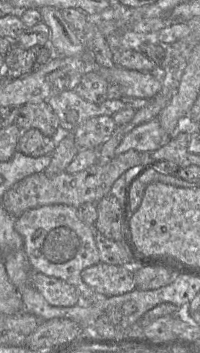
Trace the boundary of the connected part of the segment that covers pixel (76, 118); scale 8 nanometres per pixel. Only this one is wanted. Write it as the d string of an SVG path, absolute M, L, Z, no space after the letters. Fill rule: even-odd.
M69 90L49 98L47 104L59 119L60 132L72 133L76 127L90 118L101 115L112 117L125 108L138 110L149 101L145 98L122 96L116 100L93 103L80 97L74 90Z

